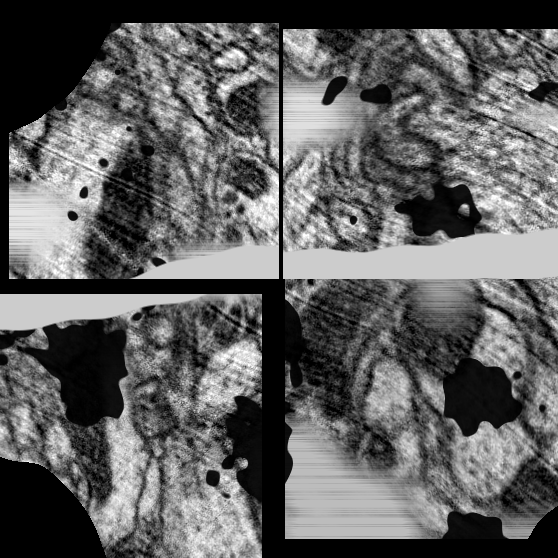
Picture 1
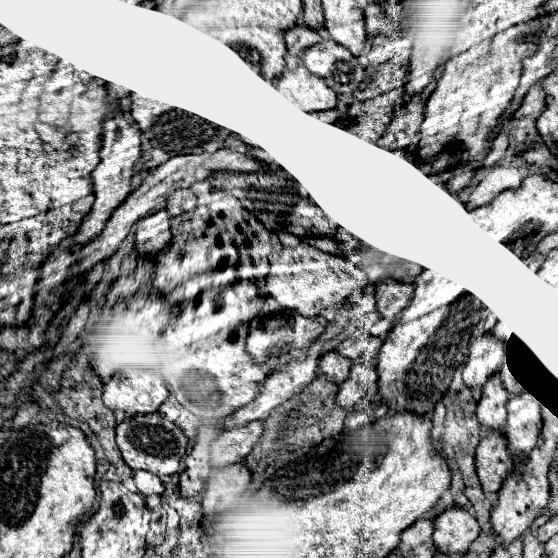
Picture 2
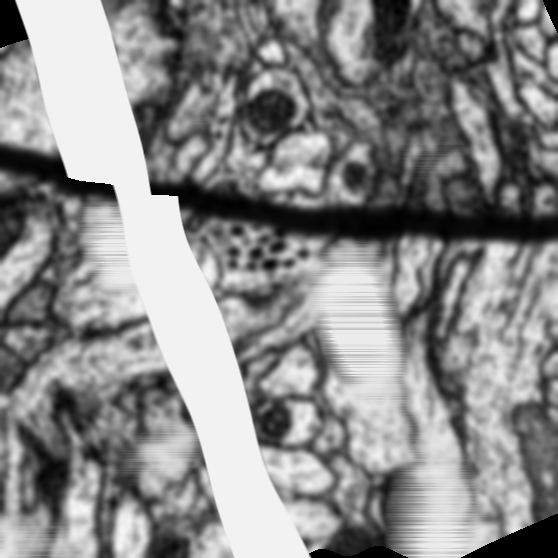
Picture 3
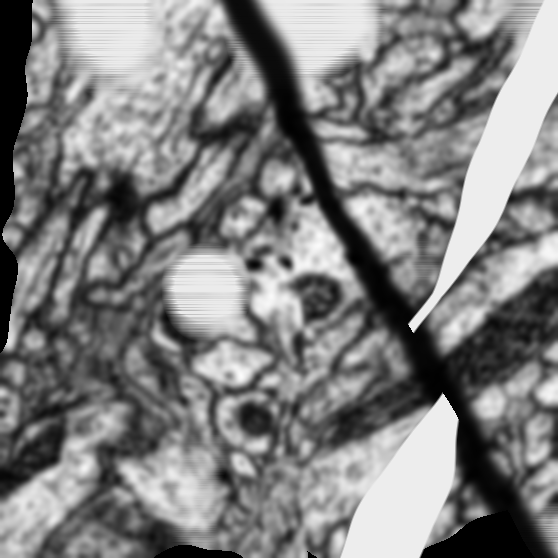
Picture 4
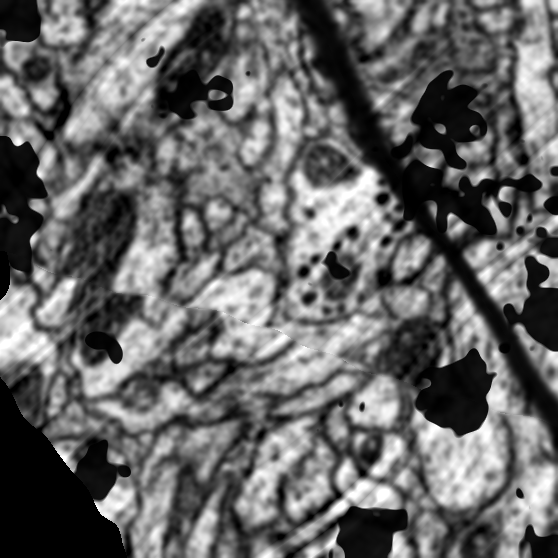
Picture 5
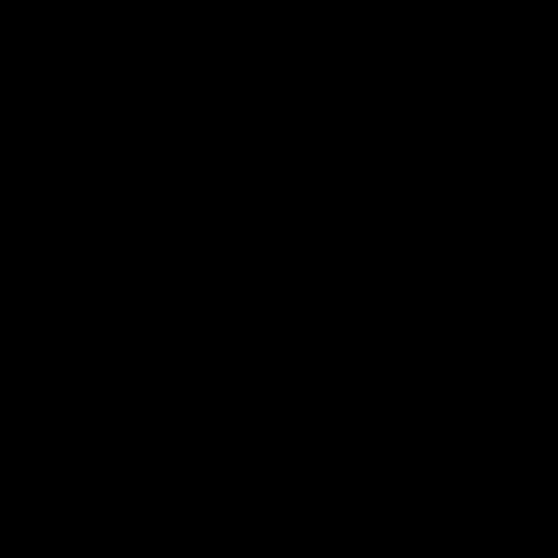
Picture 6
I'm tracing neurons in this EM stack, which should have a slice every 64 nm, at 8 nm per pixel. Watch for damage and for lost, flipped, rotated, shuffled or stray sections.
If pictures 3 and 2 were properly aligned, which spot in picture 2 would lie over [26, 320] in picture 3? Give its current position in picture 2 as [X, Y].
[392, 278]

